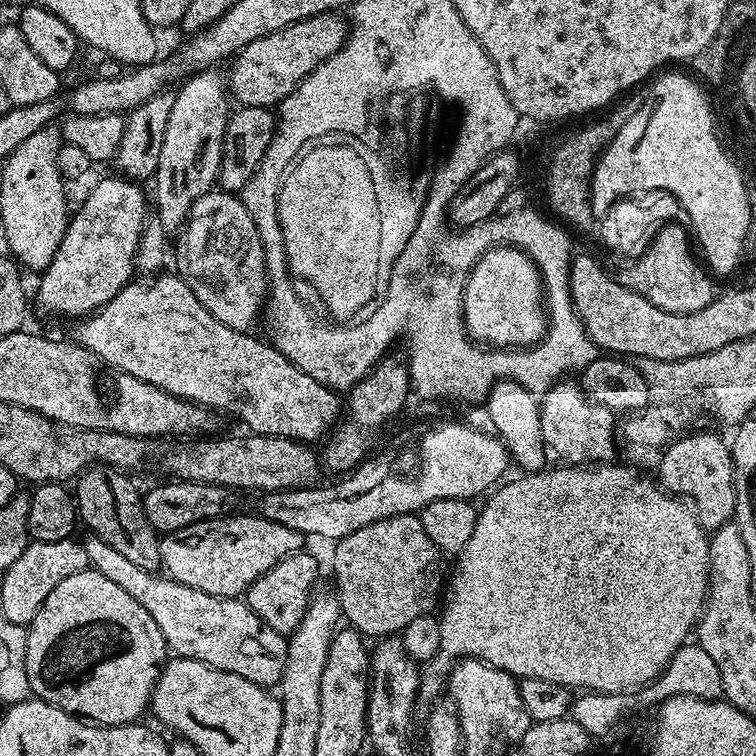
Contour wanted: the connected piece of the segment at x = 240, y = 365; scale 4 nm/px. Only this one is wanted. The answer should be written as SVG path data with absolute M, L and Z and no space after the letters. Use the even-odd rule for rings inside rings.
M156 274L125 284L117 296L110 298L110 302L77 323L80 325L74 335L75 343L102 358L104 364L134 374L134 378L142 378L142 382L150 382L150 386L158 386L214 412L233 412L248 427L245 429L249 433L285 436L287 440L301 442L323 441L331 433L342 416L342 400L336 397L339 395L333 389L298 370L298 366L294 366L294 362L290 362L290 358L283 356L267 339L259 340L248 332L222 326L222 322L218 322L218 318L214 318L198 298L194 298L194 290L186 286L181 276L164 275Z

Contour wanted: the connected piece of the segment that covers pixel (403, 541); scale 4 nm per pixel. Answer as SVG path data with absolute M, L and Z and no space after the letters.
M419 515L370 522L370 526L335 541L333 548L332 576L336 579L334 595L340 603L340 615L361 636L392 638L414 618L437 611L446 588L446 556L430 542Z

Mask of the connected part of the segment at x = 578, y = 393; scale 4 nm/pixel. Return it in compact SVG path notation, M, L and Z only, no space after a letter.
M557 382L540 400L540 425L545 449L568 466L595 466L615 461L618 416L606 406L593 402L579 383Z

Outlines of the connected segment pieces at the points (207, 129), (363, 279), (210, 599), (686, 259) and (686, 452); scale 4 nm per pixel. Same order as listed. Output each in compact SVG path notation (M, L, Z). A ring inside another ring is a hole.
M209 70L189 76L175 89L174 110L170 110L170 122L166 122L166 138L162 138L162 154L158 157L154 177L154 212L165 230L183 228L193 202L217 187L224 131L230 115L230 92L225 77L218 73Z
M325 144L317 149L309 147L280 182L276 205L288 270L297 281L305 280L316 291L317 298L328 307L332 320L351 318L358 310L368 308L377 297L375 290L382 277L379 272L382 257L377 249L381 225L374 199L374 182L369 181L369 174L371 170L353 150L348 151L342 144Z
M91 534L85 536L82 543L91 571L122 586L122 590L126 590L134 602L144 607L146 614L154 618L158 630L162 630L169 653L206 662L206 666L238 674L238 678L246 678L246 682L261 684L266 689L279 685L286 670L288 641L285 636L278 634L278 630L270 630L270 626L266 626L266 622L262 622L258 614L250 610L247 602L235 596L206 594L159 571L142 570L142 566L127 560L102 538Z
M678 222L663 224L641 256L629 261L628 266L616 277L620 285L650 301L667 313L690 314L702 310L716 297L716 289L710 280L711 275L694 260L690 250L692 242L689 231L678 225Z
M691 432L673 440L659 453L658 483L664 491L690 502L701 528L715 530L729 523L736 515L732 449L727 439L723 440L712 432Z

